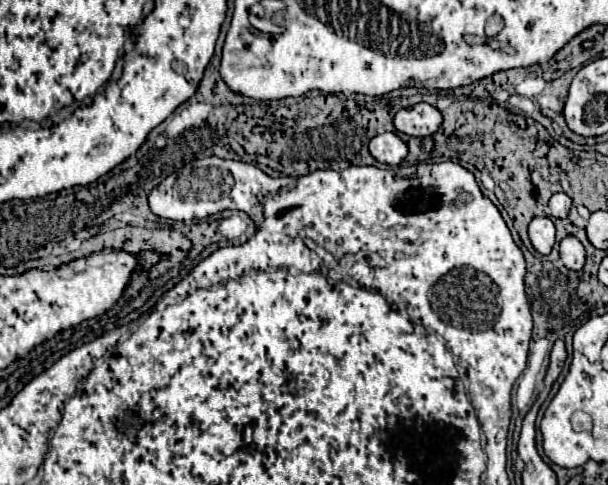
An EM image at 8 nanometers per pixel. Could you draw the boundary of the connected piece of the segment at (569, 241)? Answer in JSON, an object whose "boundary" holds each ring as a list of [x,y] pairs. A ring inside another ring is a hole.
{"boundary":[[[566,236],[560,244],[562,244],[560,260],[564,262],[564,266],[570,270],[580,270],[584,266],[584,258],[586,258],[586,252],[584,252],[584,246],[580,244],[580,240],[576,236]]]}

